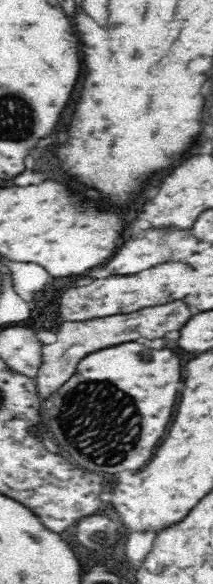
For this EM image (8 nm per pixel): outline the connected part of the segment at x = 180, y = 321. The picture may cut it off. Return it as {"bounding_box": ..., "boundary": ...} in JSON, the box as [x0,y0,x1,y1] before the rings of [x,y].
{"bounding_box":[35,300,193,398],"boundary":[[[175,300],[175,302],[161,304],[161,306],[141,308],[133,314],[113,314],[109,318],[97,317],[89,319],[87,322],[63,322],[61,330],[58,330],[57,333],[57,342],[46,344],[42,348],[43,362],[35,377],[38,395],[41,398],[47,398],[49,394],[53,394],[67,378],[71,378],[71,374],[75,374],[79,360],[85,358],[87,354],[113,346],[113,344],[165,336],[165,332],[169,332],[169,330],[179,330],[191,316],[193,316],[193,310],[189,310],[189,306],[183,300]]]}

